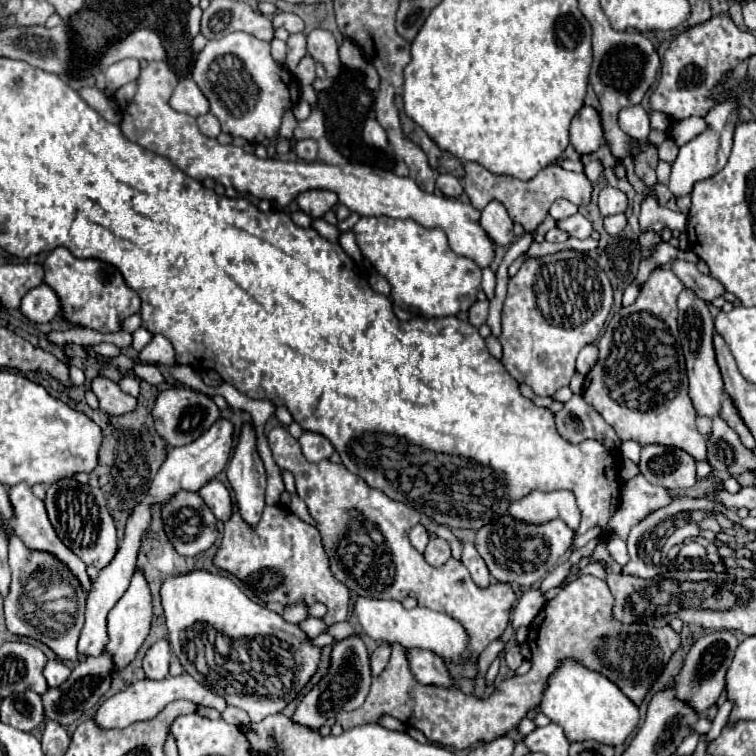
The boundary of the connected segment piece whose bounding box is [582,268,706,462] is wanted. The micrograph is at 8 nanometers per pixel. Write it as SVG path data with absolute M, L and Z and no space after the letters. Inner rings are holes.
M656 268L644 288L638 294L638 300L628 306L620 308L610 324L606 326L606 332L598 340L600 358L596 366L590 370L584 382L584 400L594 406L602 418L616 430L618 438L634 440L640 446L646 444L662 444L662 446L674 446L680 450L686 450L696 462L706 460L706 440L696 430L696 410L688 396L688 378L686 378L686 366L682 358L682 346L678 342L678 308L676 300L682 292L682 282L676 278L672 270Z

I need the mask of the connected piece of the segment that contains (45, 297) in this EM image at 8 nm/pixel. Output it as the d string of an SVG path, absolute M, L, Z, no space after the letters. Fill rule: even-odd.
M42 284L24 294L20 312L30 322L44 324L44 322L50 322L54 316L58 316L60 302L58 302L54 290L50 290L50 286L46 286L46 284Z

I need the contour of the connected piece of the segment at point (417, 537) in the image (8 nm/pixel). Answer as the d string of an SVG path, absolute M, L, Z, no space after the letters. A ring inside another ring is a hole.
M416 524L410 532L408 532L408 538L410 538L410 544L418 550L418 552L424 552L426 544L428 544L428 530L422 526L422 524Z

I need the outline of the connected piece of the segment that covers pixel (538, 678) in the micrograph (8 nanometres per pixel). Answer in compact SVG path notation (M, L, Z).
M580 576L576 582L562 588L530 624L530 670L524 676L502 680L486 700L464 694L458 688L434 684L424 686L416 682L408 670L404 648L394 644L388 666L380 676L372 678L366 702L358 710L338 714L336 722L348 730L360 724L378 722L378 716L390 714L406 726L424 732L432 744L466 750L476 742L492 742L494 738L514 730L526 712L538 708L550 674L554 674L554 670L558 670L558 666L568 658L602 674L604 678L610 678L610 682L614 682L636 706L640 706L654 680L662 674L672 654L680 648L682 638L670 626L650 628L646 624L620 624L612 618L612 604L614 598L608 584L596 576Z

